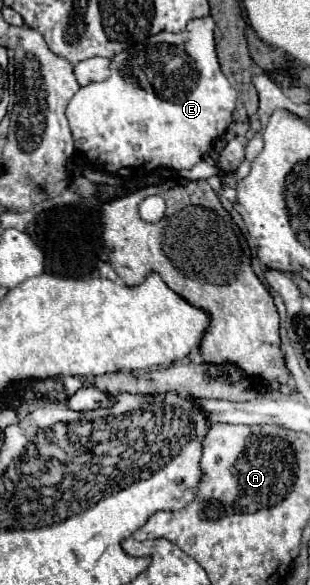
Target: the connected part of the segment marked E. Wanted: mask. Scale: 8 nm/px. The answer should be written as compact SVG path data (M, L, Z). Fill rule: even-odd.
M212 17L192 19L182 33L164 31L148 37L130 51L116 55L110 65L110 77L106 81L80 87L66 107L74 147L92 155L96 163L104 165L108 171L123 177L131 176L136 173L136 169L145 167L170 167L176 171L194 167L211 149L214 144L212 141L232 123L232 111L236 107L236 89L220 71L212 31Z

